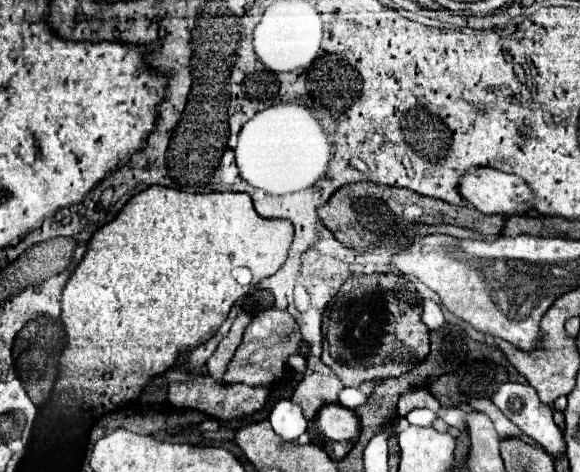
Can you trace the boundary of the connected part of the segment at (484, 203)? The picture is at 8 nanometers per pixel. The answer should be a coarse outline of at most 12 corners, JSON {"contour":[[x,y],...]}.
{"contour":[[488,166],[460,194],[482,214],[528,214],[534,190]]}

